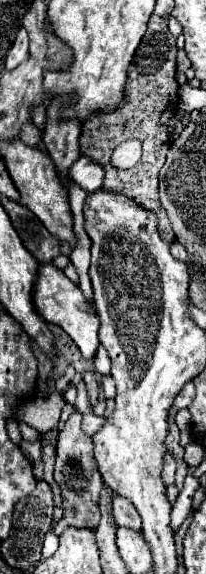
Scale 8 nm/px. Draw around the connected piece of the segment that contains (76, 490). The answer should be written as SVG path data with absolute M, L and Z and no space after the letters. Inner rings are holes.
M71 413L67 419L65 429L59 433L57 439L57 461L55 461L55 481L61 487L63 495L63 519L56 524L55 533L59 537L65 527L89 527L95 529L99 523L99 491L103 485L103 479L97 471L97 461L93 455L93 441L89 435L83 433L81 429L83 415L81 413Z

